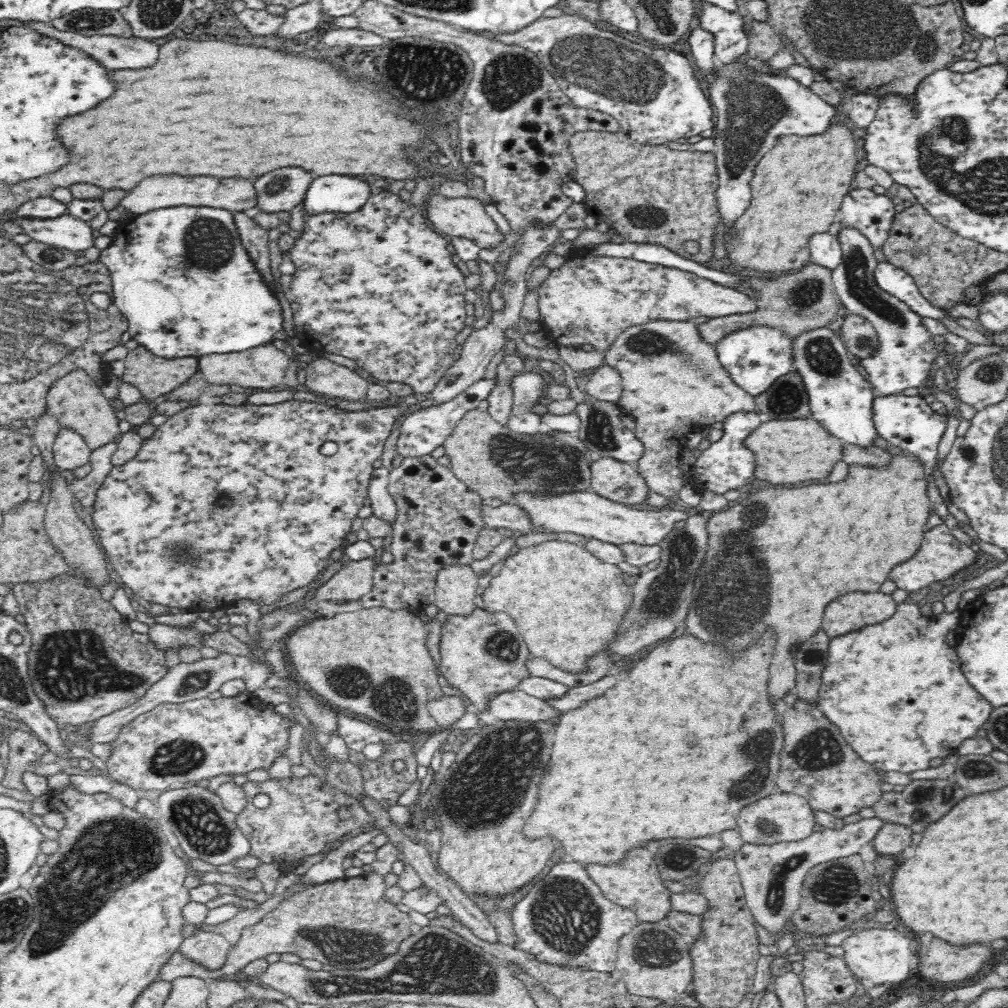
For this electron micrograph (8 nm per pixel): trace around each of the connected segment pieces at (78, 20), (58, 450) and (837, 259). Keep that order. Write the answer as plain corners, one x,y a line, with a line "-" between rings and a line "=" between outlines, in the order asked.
82,9
54,19
50,24
58,28
58,30
78,32
92,36
92,34
104,34
100,30
100,27
103,25
108,26
108,32
110,32
116,22
114,22
114,18
112,18
110,13
104,14
98,13
94,9
=
61,428
54,442
52,453
56,464
67,474
74,468
87,464
92,454
86,441
76,434
76,431
72,432
64,428
=
828,232
815,234
809,241
811,262
834,271
843,262
842,249
838,236

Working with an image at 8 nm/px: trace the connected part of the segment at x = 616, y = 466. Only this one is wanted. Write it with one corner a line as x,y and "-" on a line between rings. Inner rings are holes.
600,458
592,464
592,491
608,500
634,506
648,500
650,487
635,464

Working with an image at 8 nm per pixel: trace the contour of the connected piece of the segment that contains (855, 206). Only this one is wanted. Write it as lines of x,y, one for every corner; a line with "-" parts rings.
849,189
843,196
837,219
843,228
853,228
879,249
890,238
892,222
898,211
890,195
876,194
872,189

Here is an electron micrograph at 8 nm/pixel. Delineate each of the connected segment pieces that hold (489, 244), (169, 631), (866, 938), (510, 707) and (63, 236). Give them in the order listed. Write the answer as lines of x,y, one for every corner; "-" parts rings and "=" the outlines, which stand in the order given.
439,193
430,194
427,199
426,214
436,230
447,238
466,238
486,250
500,248
506,240
506,233
496,225
494,219
485,211
485,205
476,198
446,198
=
207,622
193,623
188,627
174,627
160,623
154,623
149,626
147,635
153,642
156,650
159,650
162,654
168,654
170,650
172,652
178,652
182,648
202,648
206,638
210,634
216,634
219,632
215,625
=
897,926
894,929
860,929
854,930
840,945
844,949
845,963
850,970
868,986
880,986
881,984
900,984
910,978
910,974
916,971
917,958
913,936
=
512,690
492,697
488,702
488,711
495,720
555,722
562,712
552,707
548,701
530,696
524,691
=
68,212
56,218
46,218
14,222
22,228
34,241
60,248
67,248
81,254
88,248
96,246
94,229
84,220
80,220

